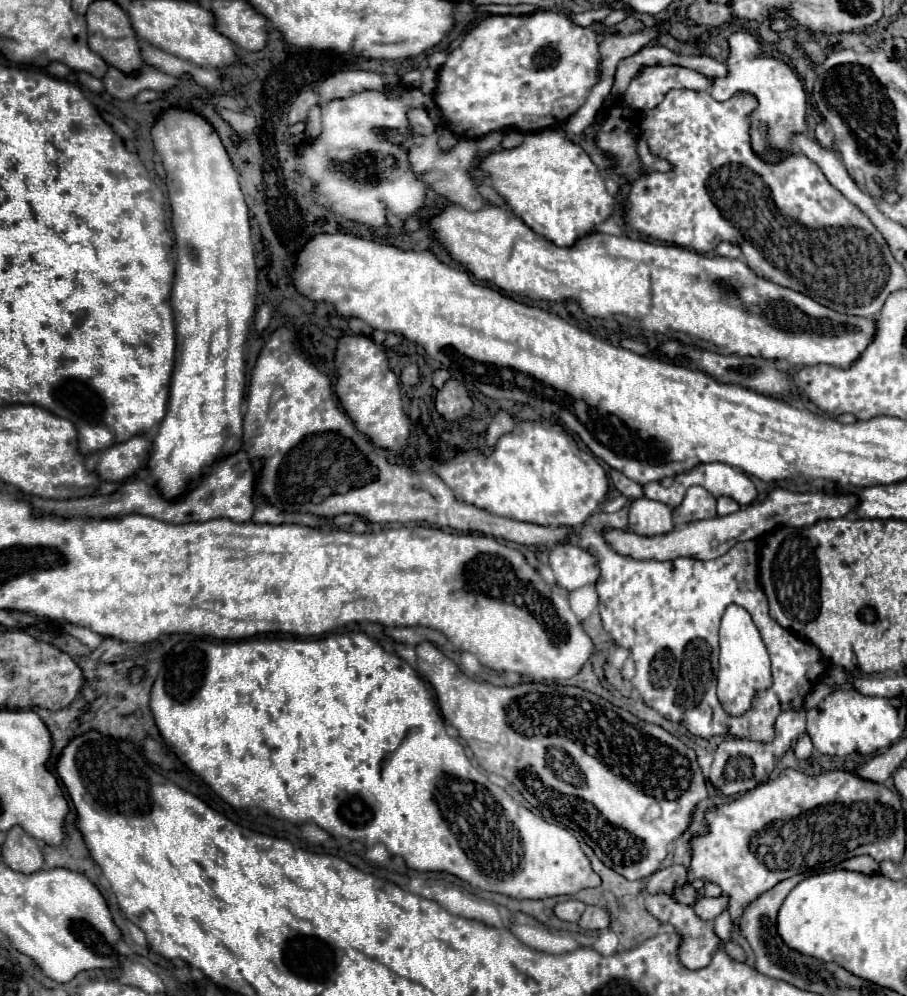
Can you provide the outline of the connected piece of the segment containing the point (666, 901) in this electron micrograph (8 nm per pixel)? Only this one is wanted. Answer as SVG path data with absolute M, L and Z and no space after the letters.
M642 890L642 898L646 902L654 902L654 914L652 916L656 920L660 920L662 924L674 926L674 930L680 934L682 940L680 940L680 946L678 946L678 958L680 958L682 966L686 966L688 970L706 968L710 964L712 956L722 946L722 940L714 932L714 922L706 922L706 920L698 918L698 914L694 914L694 908L692 906L678 904L672 894L646 894L646 890Z

